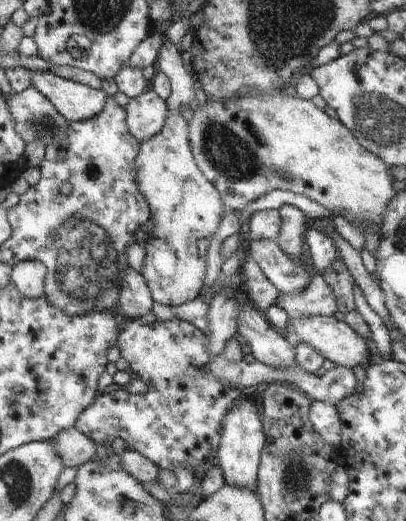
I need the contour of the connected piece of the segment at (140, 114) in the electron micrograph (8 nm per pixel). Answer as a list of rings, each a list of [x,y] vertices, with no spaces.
[[[150,88],[130,100],[125,109],[128,128],[140,142],[157,135],[164,127],[165,105]]]

